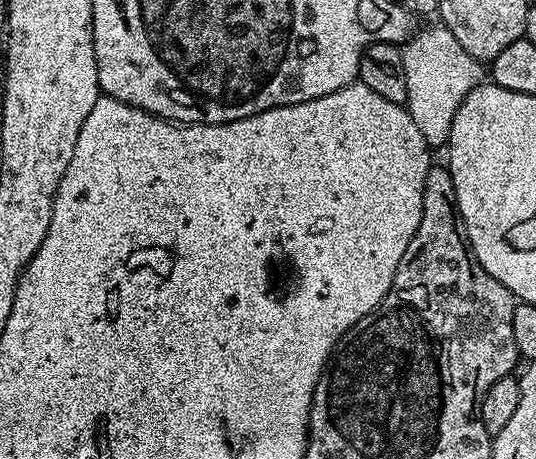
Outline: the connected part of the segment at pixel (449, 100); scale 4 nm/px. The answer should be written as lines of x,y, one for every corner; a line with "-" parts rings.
435,24
417,29
416,33
403,43
402,53
406,68
406,109
418,124
418,132
426,136
429,148
447,147
450,128
454,124
454,112
466,100
466,96
482,81
482,64
458,40
454,40
454,32
450,32
443,24

